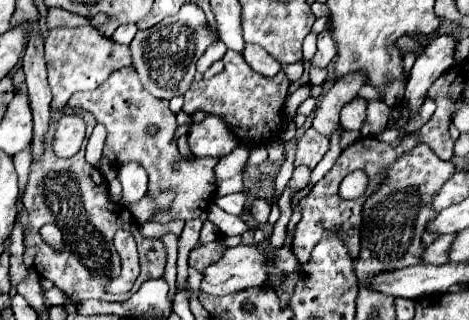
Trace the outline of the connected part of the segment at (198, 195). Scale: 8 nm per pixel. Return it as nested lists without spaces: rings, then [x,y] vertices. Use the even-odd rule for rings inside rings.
[[[133,66],[117,70],[107,78],[99,88],[91,92],[75,92],[69,100],[69,106],[75,110],[87,110],[107,128],[107,140],[103,148],[103,156],[109,158],[113,166],[123,166],[127,162],[137,162],[149,174],[149,194],[155,198],[165,190],[175,194],[169,210],[155,212],[151,222],[167,224],[171,220],[187,220],[199,218],[203,210],[209,208],[215,196],[215,178],[213,166],[215,158],[185,158],[175,144],[175,114],[169,110],[167,100],[159,100],[151,96],[139,82]],[[149,126],[157,126],[159,132],[155,136],[147,134]]]

